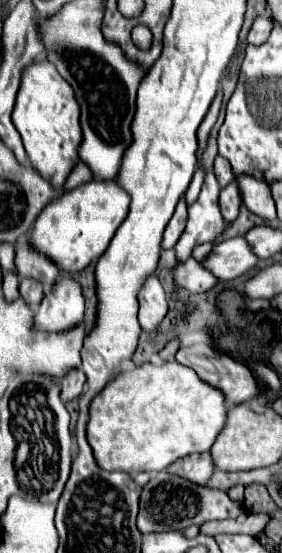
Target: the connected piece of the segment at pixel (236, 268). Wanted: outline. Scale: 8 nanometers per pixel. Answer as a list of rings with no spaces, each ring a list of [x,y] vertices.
[[[235,237],[221,241],[213,247],[213,253],[203,259],[203,265],[219,279],[229,281],[235,279],[253,267],[257,267],[259,257],[251,251],[251,245],[245,237]]]

